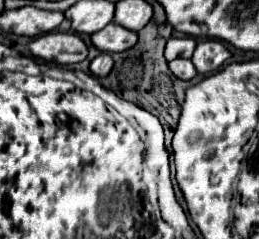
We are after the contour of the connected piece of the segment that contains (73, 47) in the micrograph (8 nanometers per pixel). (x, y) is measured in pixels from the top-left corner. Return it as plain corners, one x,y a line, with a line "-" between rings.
46,33
28,43
34,57
40,57
58,65
74,65
86,59
88,49
84,41
74,33

